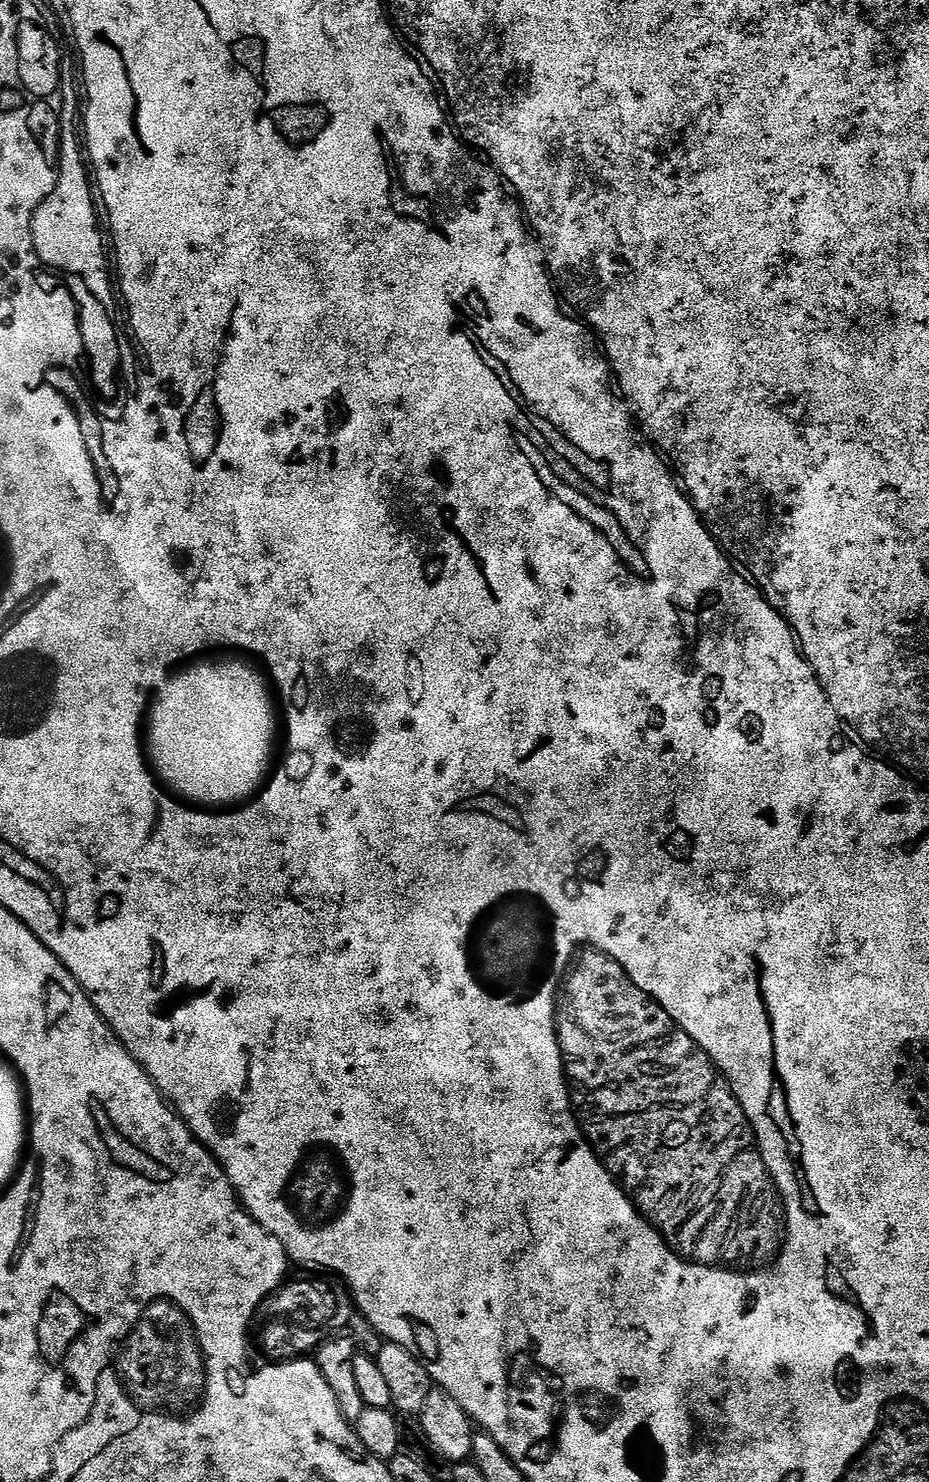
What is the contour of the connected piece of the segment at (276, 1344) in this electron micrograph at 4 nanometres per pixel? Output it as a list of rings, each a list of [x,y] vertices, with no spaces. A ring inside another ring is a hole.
[[[300,1266],[289,1271],[273,1292],[265,1298],[263,1308],[257,1309],[250,1325],[250,1336],[258,1347],[264,1351],[264,1360],[268,1362],[287,1362],[303,1357],[320,1347],[326,1340],[343,1333],[351,1325],[354,1315],[352,1293],[341,1277],[326,1268]]]

